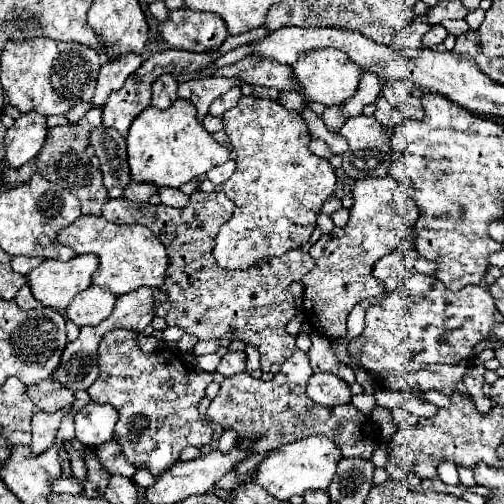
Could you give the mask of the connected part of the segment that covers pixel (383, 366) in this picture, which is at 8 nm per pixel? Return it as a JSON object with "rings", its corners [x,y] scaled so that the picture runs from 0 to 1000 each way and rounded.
{"rings":[[[823,544],[776,583],[768,583],[756,603],[728,615],[720,655],[728,683],[720,687],[716,726],[728,730],[728,718],[740,718],[740,746],[772,774],[867,774],[891,786],[895,766],[903,766],[923,746],[927,726],[938,718],[942,687],[974,663],[982,647],[982,619],[986,611],[978,587],[962,567],[923,567],[919,575],[895,579],[863,548]]]}

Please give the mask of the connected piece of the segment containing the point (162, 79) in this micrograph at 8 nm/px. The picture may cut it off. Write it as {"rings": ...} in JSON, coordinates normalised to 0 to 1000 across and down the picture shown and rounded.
{"rings":[[[323,147],[315,151],[304,171],[300,171],[300,187],[304,187],[304,210],[315,218],[327,218],[331,210],[339,210],[339,202],[351,198],[351,163],[339,147]]]}

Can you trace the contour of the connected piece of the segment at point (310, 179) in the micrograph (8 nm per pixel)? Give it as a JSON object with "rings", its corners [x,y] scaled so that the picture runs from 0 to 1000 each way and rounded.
{"rings":[[[482,190],[470,210],[462,210],[442,230],[446,266],[454,270],[466,302],[470,302],[470,333],[454,357],[442,365],[446,389],[466,401],[466,417],[458,437],[435,456],[427,472],[423,508],[435,528],[458,536],[486,536],[506,516],[522,508],[558,508],[577,492],[593,492],[601,480],[613,476],[617,460],[625,456],[625,433],[637,421],[637,409],[653,385],[665,381],[665,345],[661,329],[625,310],[613,298],[617,266],[609,246],[601,242],[597,226],[569,218],[550,198]]]}

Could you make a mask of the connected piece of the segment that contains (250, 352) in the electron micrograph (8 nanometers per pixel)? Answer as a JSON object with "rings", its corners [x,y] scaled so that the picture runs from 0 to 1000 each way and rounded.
{"rings":[[[486,683],[486,698],[490,698],[490,734],[494,734],[498,742],[506,742],[506,746],[518,746],[510,687],[502,687],[502,683]]]}

